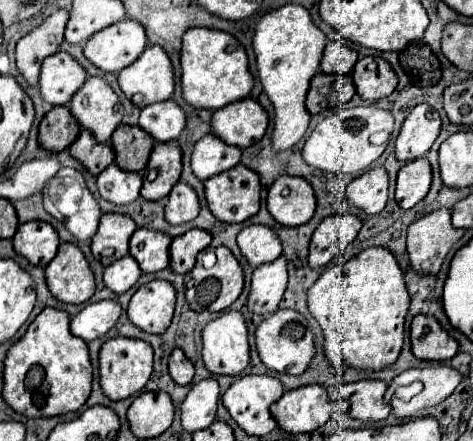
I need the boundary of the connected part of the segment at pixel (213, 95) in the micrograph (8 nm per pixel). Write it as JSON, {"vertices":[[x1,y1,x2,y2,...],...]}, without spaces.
{"vertices":[[189,28,185,32,183,48,181,48,181,84,183,84,185,100,195,108,219,110,251,94,255,80,249,72,247,52,239,46,235,52,227,54,225,48,229,44,237,44,237,40,223,30]]}

